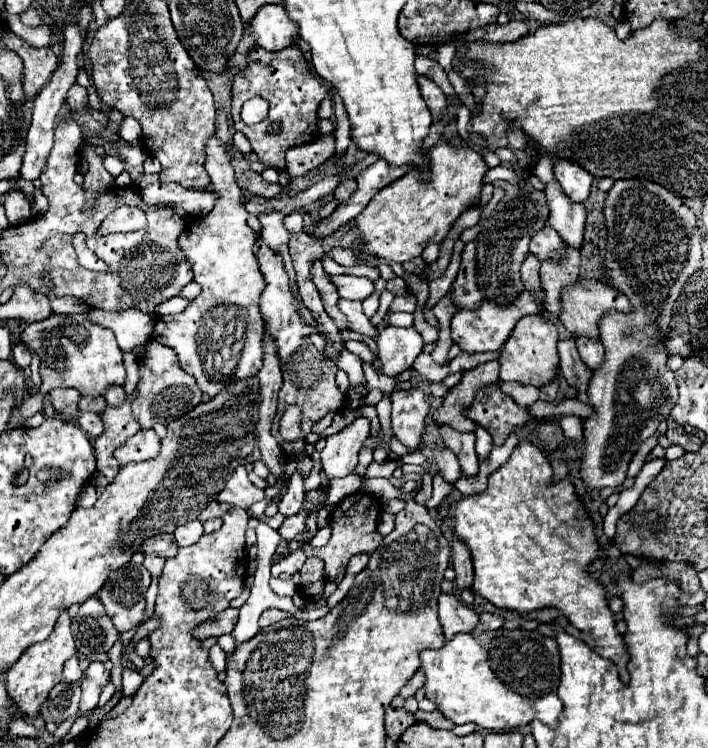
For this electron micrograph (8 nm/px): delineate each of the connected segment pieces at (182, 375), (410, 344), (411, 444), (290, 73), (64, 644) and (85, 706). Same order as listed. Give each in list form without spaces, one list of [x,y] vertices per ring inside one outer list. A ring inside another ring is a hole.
[[[155,340],[147,344],[145,358],[139,360],[139,374],[139,396],[133,402],[133,416],[139,420],[141,428],[153,428],[157,422],[167,426],[169,422],[185,416],[201,402],[201,390],[195,384],[195,378],[181,370],[177,354],[173,350]]]
[[[387,326],[377,336],[379,360],[383,364],[383,374],[397,376],[411,368],[415,358],[421,354],[425,342],[423,336],[411,328]]]
[[[395,390],[391,394],[391,422],[395,438],[411,450],[417,450],[425,418],[429,414],[429,400],[423,390]]]
[[[289,46],[279,52],[269,52],[265,48],[257,48],[257,50],[249,52],[247,60],[249,60],[247,70],[243,74],[239,74],[233,82],[233,104],[231,104],[233,122],[239,124],[237,128],[249,138],[253,152],[259,156],[259,160],[265,166],[285,170],[283,154],[287,148],[307,144],[307,142],[313,142],[319,138],[317,108],[319,108],[321,100],[327,98],[329,86],[311,72],[303,52],[297,46]],[[253,96],[261,96],[269,102],[269,116],[259,124],[247,126],[247,124],[241,124],[243,122],[241,106]],[[273,124],[279,124],[281,132],[275,136],[269,136],[269,130]]]
[[[67,610],[61,612],[55,630],[51,632],[51,636],[39,644],[29,646],[21,658],[9,668],[5,670],[5,686],[7,686],[7,694],[13,700],[13,704],[19,708],[19,712],[23,712],[25,716],[37,718],[41,712],[43,702],[47,700],[49,692],[53,686],[57,686],[63,680],[63,664],[65,660],[69,660],[73,654],[77,652],[73,636],[71,636],[71,620]]]
[[[91,662],[89,668],[85,670],[85,676],[81,680],[81,702],[79,702],[79,712],[91,712],[97,708],[101,688],[109,682],[109,674],[103,668],[101,662]]]

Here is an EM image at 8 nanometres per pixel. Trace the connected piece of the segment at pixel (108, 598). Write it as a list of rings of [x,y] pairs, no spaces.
[[[135,564],[135,568],[129,568],[127,572],[109,576],[97,594],[119,632],[131,630],[145,620],[145,592],[149,582],[151,574],[147,568],[143,564]]]

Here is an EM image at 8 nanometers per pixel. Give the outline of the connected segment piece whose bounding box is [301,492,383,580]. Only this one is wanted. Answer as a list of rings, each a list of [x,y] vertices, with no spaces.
[[[355,492],[351,496],[347,496],[345,500],[341,500],[333,514],[331,514],[331,540],[323,546],[323,548],[313,548],[311,544],[301,546],[301,550],[307,556],[317,556],[325,562],[325,574],[329,580],[335,580],[335,574],[339,572],[339,568],[347,566],[349,558],[361,552],[373,554],[375,548],[381,544],[383,536],[377,532],[377,518],[379,518],[379,510],[383,508],[383,504],[379,504],[379,500],[363,494],[363,492]]]

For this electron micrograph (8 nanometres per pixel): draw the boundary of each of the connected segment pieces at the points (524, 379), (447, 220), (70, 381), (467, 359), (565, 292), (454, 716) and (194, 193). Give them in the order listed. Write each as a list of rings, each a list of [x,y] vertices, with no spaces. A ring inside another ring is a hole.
[[[541,314],[521,318],[517,322],[511,338],[505,342],[505,346],[501,350],[501,358],[499,358],[501,374],[499,374],[499,378],[503,382],[515,380],[519,384],[533,384],[537,388],[553,382],[557,376],[557,370],[559,370],[557,342],[559,342],[559,334],[557,334],[557,328],[551,320],[547,320]]]
[[[439,142],[429,152],[431,160],[431,182],[421,182],[417,170],[411,170],[403,178],[379,190],[367,208],[353,218],[353,228],[359,230],[361,238],[351,244],[351,250],[359,254],[371,254],[391,262],[407,262],[421,256],[429,242],[441,242],[451,230],[453,222],[459,218],[467,206],[481,196],[483,176],[489,170],[483,158],[471,150],[467,144],[451,146],[449,142]]]
[[[53,314],[49,320],[27,324],[27,330],[21,334],[21,340],[39,354],[41,358],[39,372],[43,384],[35,396],[29,396],[17,410],[13,410],[7,428],[23,426],[23,422],[29,416],[39,412],[43,396],[53,388],[75,388],[83,396],[103,396],[109,386],[125,384],[127,374],[123,366],[123,352],[117,346],[113,332],[89,322],[83,314],[75,314],[75,316]]]
[[[500,351],[468,354],[461,352],[450,362],[449,374],[454,374],[459,371],[467,371],[477,367],[479,364],[491,360],[497,360],[500,356]]]
[[[579,280],[579,282],[575,282],[575,284],[571,284],[571,286],[567,286],[567,288],[561,290],[561,312],[559,312],[559,320],[573,334],[573,338],[579,338],[579,336],[599,338],[597,322],[609,310],[629,312],[629,300],[621,292],[613,290],[611,286],[607,286],[607,284],[599,282],[599,280]]]
[[[513,630],[513,632],[489,632],[489,634],[457,634],[441,650],[421,652],[421,670],[425,672],[427,698],[437,704],[437,710],[455,724],[473,722],[491,732],[507,732],[541,720],[547,726],[555,726],[563,710],[563,702],[557,698],[557,686],[561,680],[561,660],[557,642],[543,636],[539,630]]]
[[[157,182],[141,188],[143,202],[149,206],[169,206],[177,210],[185,210],[185,214],[197,218],[209,214],[217,202],[217,194],[213,190],[185,190],[179,184]]]

